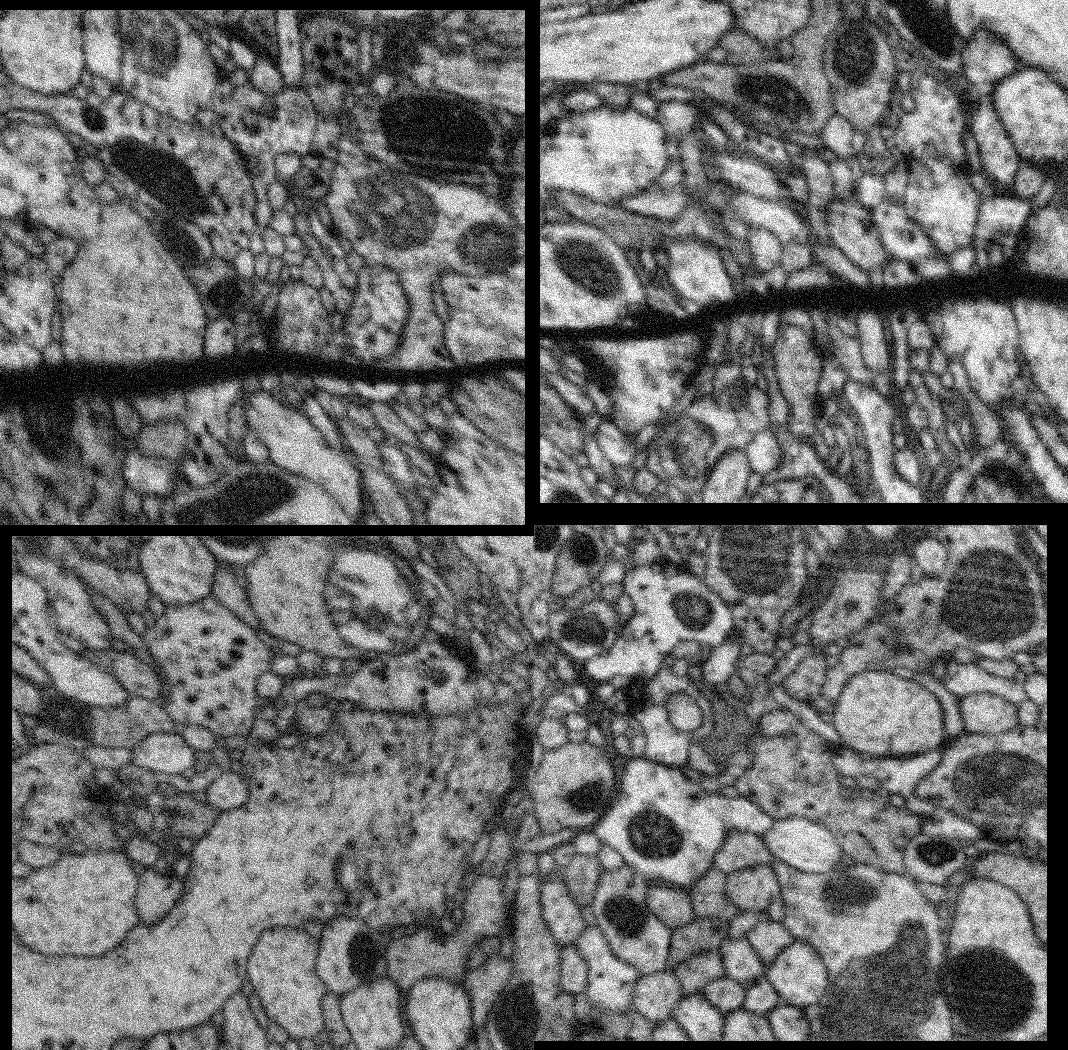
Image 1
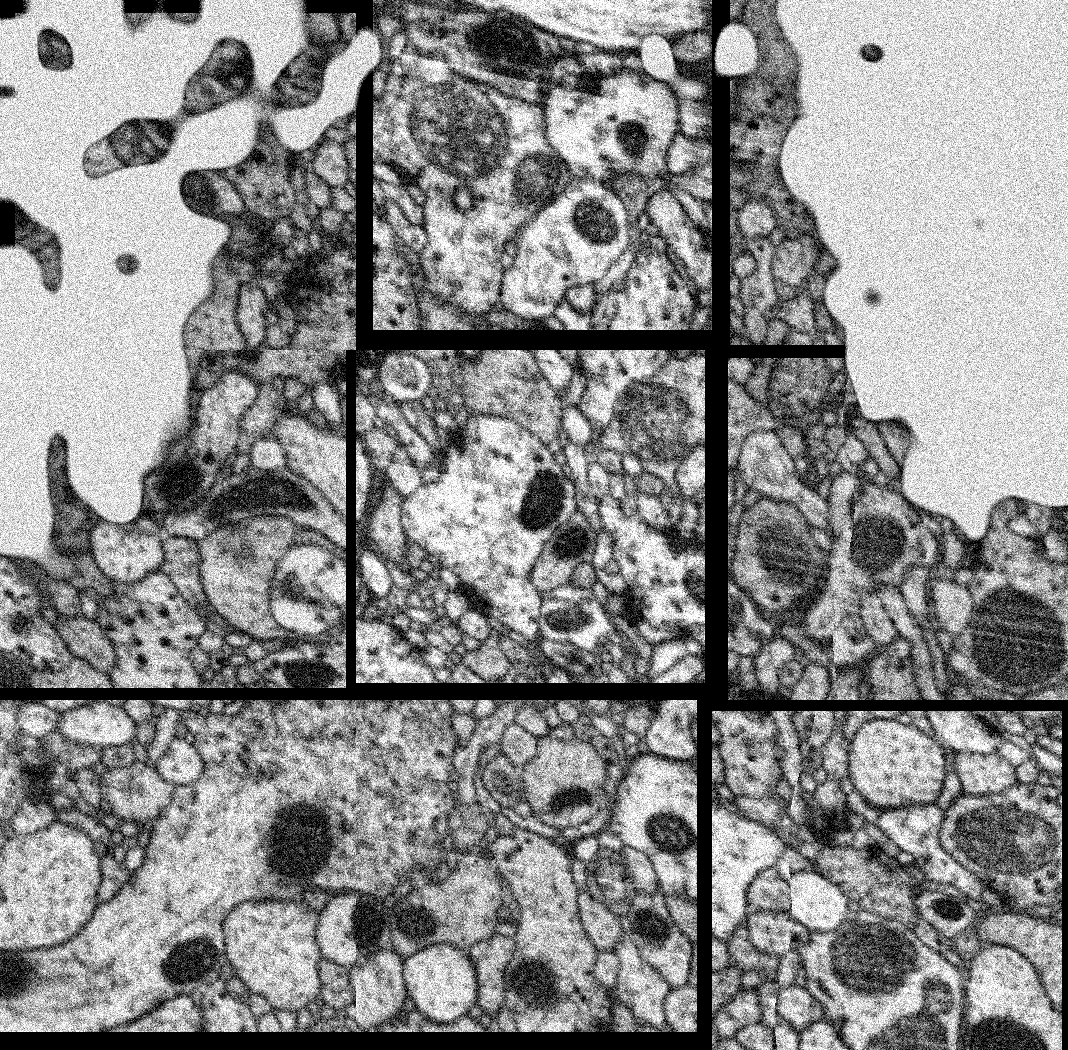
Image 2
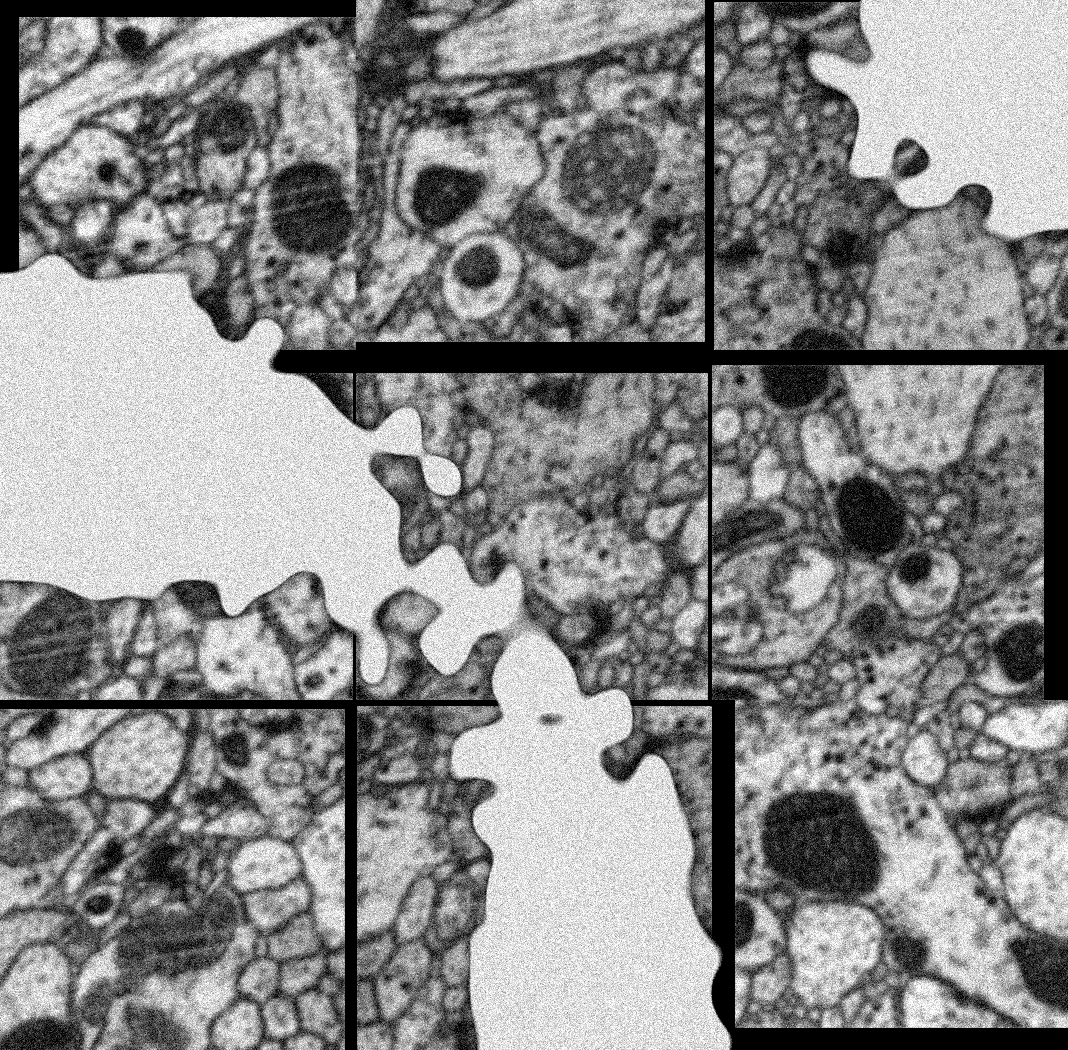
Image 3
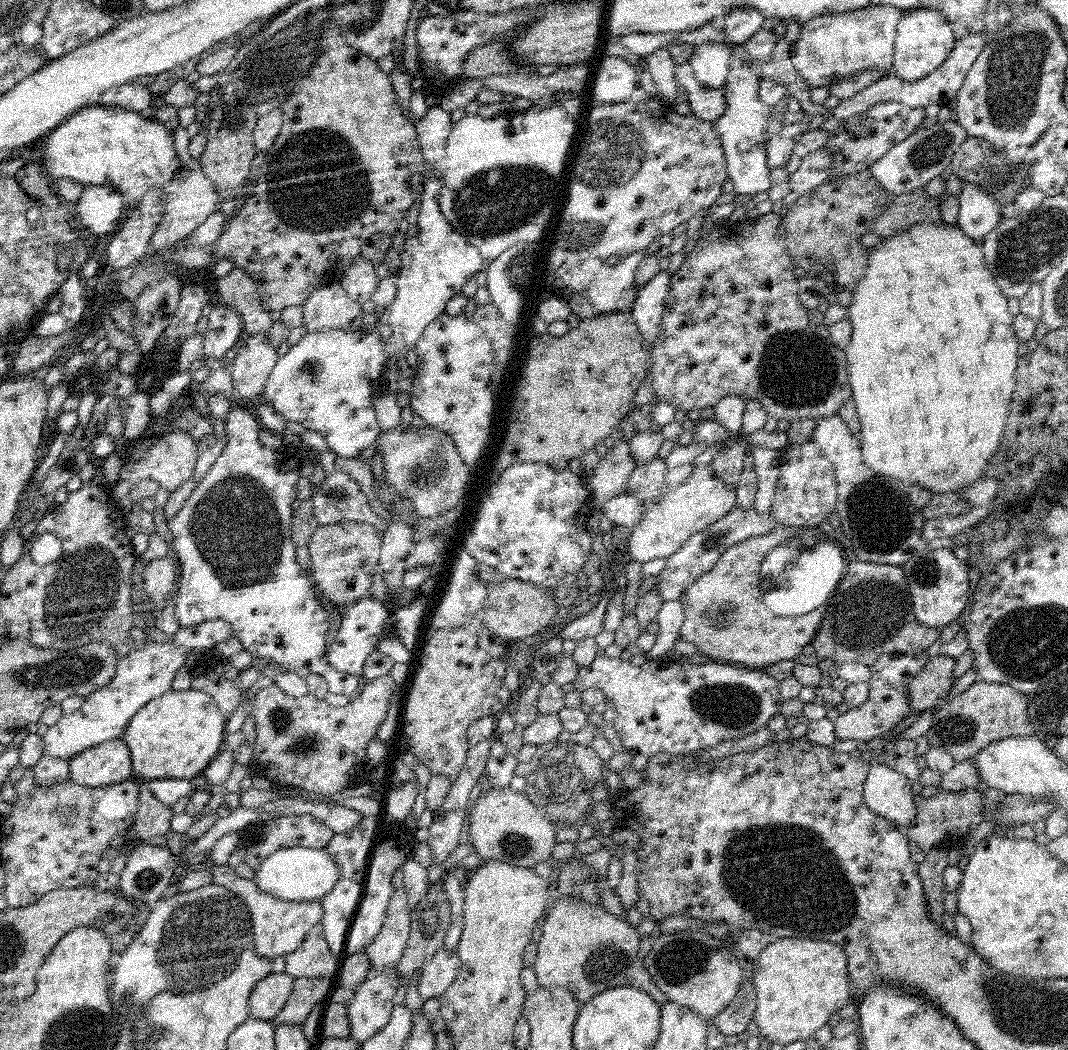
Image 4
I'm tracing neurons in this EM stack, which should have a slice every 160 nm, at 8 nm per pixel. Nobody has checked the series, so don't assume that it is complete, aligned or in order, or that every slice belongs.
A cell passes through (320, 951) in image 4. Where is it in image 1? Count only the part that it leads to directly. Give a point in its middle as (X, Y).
(750, 890)

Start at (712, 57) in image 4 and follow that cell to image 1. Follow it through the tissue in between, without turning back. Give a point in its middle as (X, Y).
(289, 65)

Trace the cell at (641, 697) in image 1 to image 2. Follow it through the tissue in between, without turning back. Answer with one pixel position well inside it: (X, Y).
(669, 735)

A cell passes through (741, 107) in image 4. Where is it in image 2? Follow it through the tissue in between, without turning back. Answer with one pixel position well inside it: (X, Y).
(329, 164)

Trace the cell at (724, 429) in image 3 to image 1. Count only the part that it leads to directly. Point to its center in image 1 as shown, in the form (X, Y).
(321, 422)

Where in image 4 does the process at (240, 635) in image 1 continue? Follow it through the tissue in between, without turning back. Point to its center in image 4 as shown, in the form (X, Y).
(887, 707)

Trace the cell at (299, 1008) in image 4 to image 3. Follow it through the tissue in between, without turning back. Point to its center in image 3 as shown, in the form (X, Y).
(299, 977)

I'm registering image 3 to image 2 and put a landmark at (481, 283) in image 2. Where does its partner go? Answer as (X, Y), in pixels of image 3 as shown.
(583, 325)

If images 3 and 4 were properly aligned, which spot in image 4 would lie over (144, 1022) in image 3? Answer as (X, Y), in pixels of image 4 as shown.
(159, 1033)

